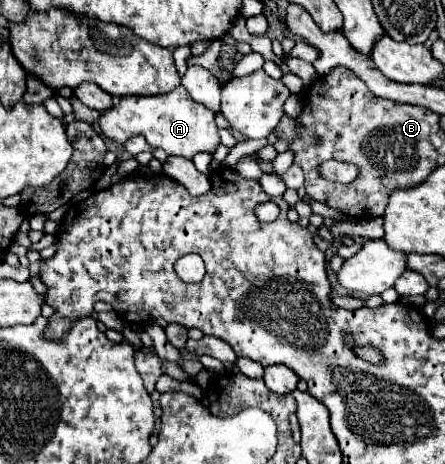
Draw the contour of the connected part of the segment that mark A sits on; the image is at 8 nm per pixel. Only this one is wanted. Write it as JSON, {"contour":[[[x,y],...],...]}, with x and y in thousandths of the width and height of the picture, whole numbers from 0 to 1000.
{"contour":[[[400,185],[382,203],[306,211],[306,207],[270,207],[265,220],[234,237],[220,254],[225,280],[256,306],[279,310],[288,297],[319,289],[342,319],[364,319],[373,332],[431,341],[440,328],[481,332],[494,297],[490,276],[481,267],[481,241],[458,224],[431,216],[413,185]]]}

